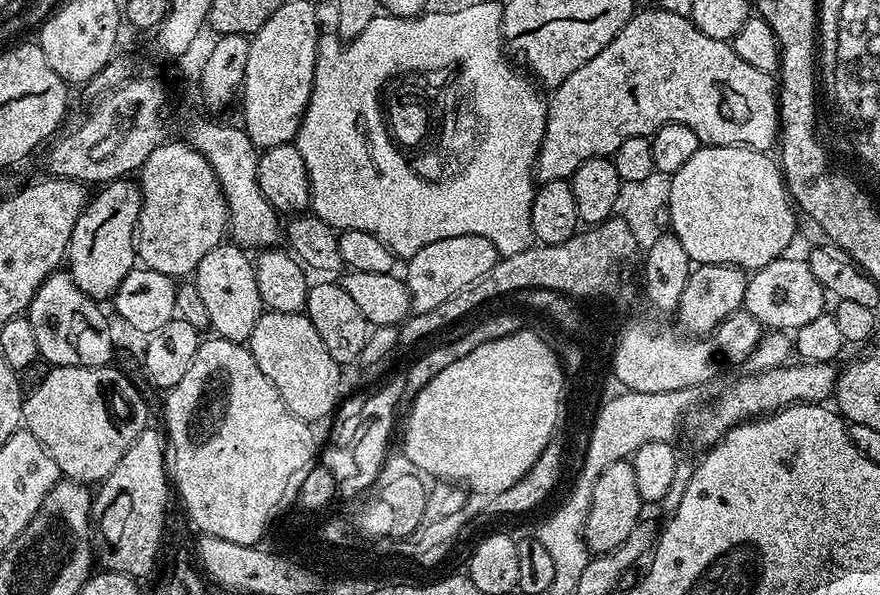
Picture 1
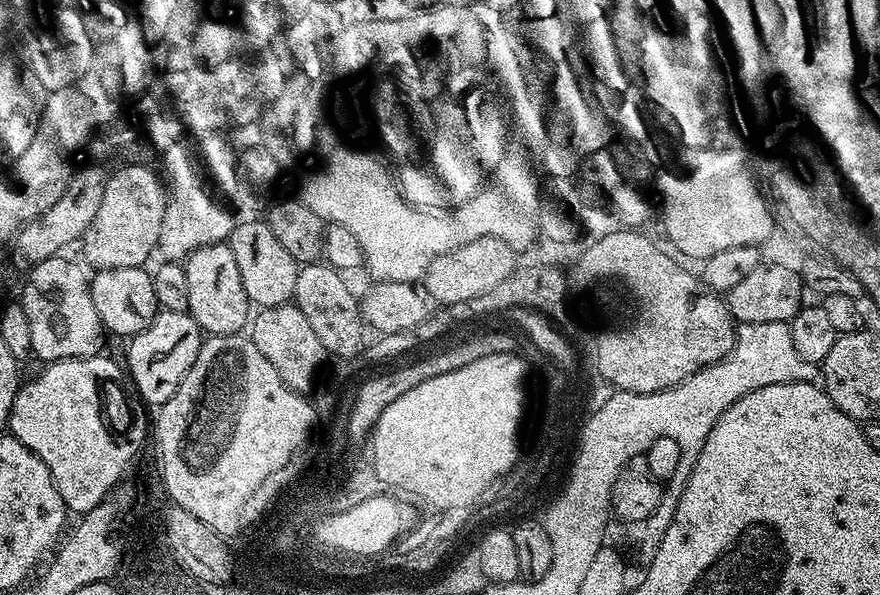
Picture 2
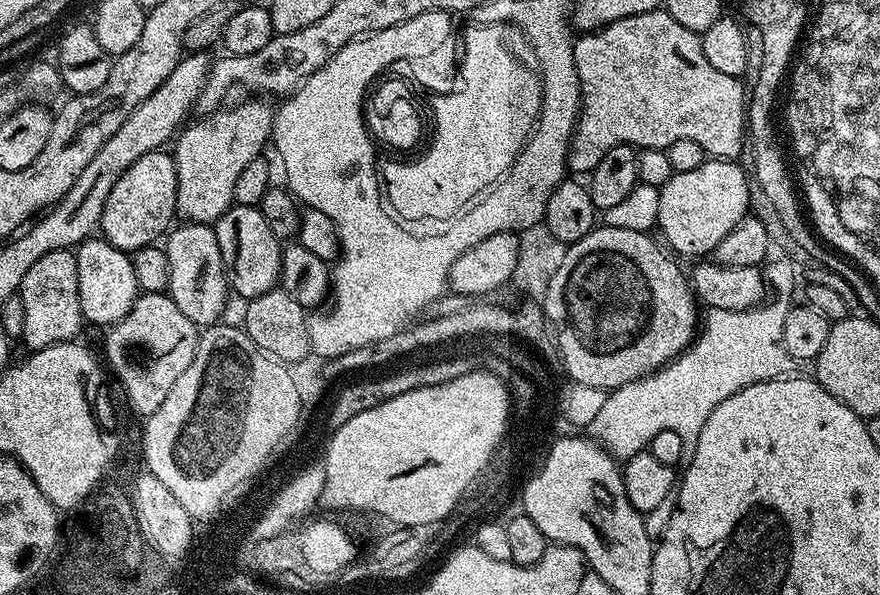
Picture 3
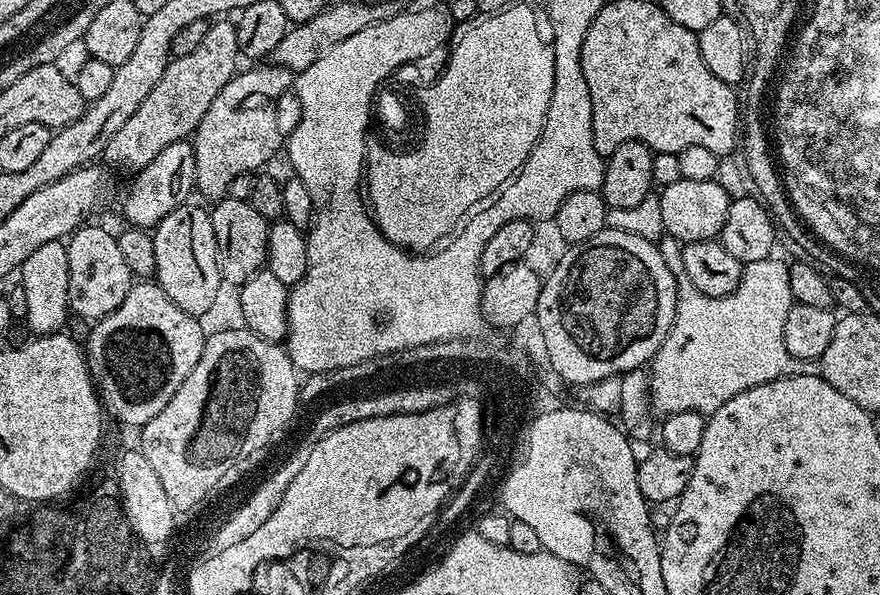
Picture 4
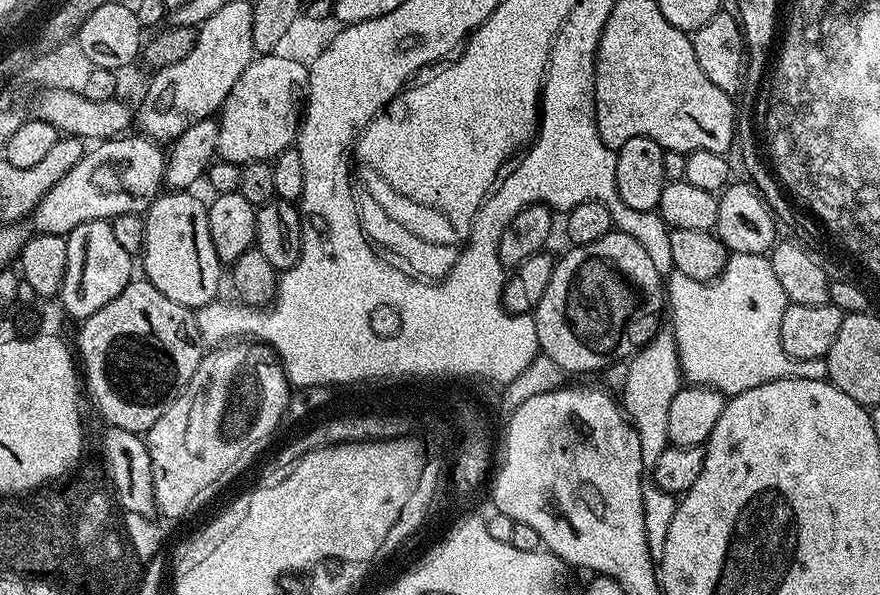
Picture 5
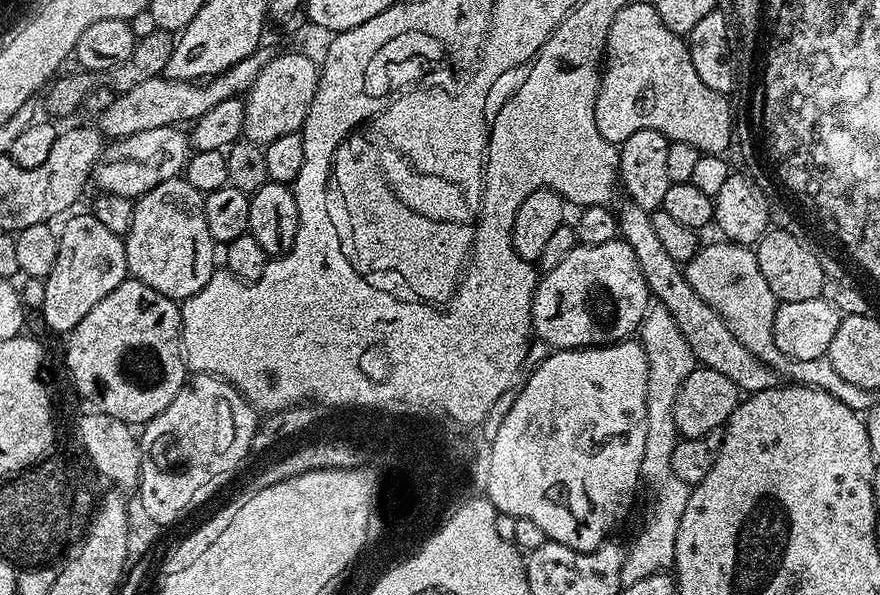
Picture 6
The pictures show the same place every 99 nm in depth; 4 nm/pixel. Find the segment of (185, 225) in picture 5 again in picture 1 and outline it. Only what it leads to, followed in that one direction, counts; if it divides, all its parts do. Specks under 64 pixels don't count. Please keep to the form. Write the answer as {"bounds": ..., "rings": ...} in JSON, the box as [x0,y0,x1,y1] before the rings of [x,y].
{"bounds":[194,242,262,341],"rings":[[[221,242],[198,262],[194,273],[195,286],[209,314],[211,331],[225,340],[247,341],[262,311],[256,270],[247,255],[249,253],[235,242]]]}

